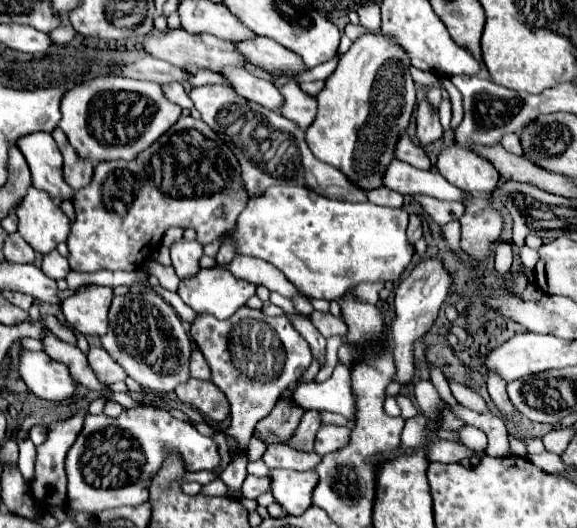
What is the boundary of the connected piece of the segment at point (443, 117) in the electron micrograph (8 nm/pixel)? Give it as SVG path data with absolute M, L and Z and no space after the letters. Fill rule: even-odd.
M449 98L442 99L439 106L439 117L444 131L448 131L450 129L450 122L452 118L451 100Z

